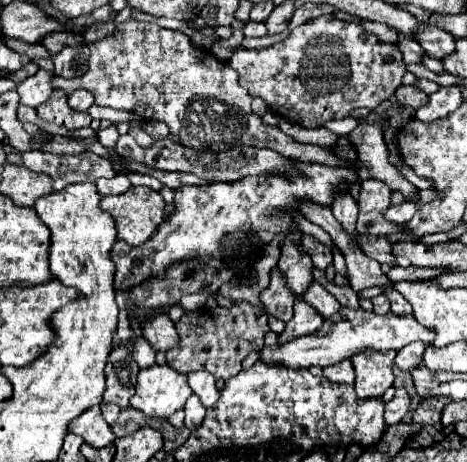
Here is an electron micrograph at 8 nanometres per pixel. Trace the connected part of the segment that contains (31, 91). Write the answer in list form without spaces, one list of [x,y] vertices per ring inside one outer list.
[[[40,69],[36,75],[28,77],[28,79],[22,81],[22,83],[18,83],[20,103],[24,103],[24,105],[28,105],[28,107],[38,107],[40,103],[44,103],[44,101],[50,97],[50,93],[52,93],[50,77],[54,77],[52,71]]]

